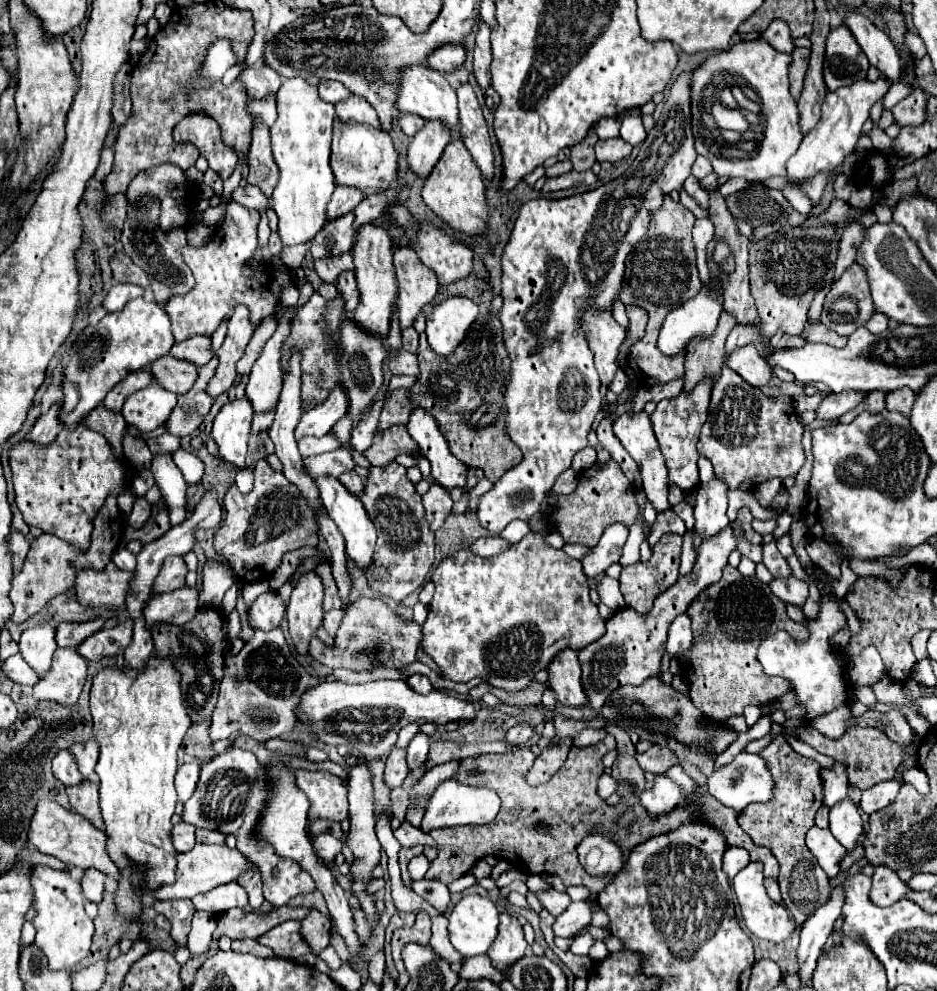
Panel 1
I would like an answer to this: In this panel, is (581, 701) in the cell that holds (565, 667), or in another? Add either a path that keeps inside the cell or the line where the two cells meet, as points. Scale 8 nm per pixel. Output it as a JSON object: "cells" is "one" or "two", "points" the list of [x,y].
{"cells":"one","points":[[572,684]]}

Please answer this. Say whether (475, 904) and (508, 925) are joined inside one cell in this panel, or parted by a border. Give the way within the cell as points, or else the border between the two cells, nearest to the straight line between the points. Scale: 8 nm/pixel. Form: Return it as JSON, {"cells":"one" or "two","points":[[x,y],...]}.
{"cells":"two","points":[[487,954],[489,947],[491,947],[493,941],[495,941],[498,935],[499,915],[501,909]]}

